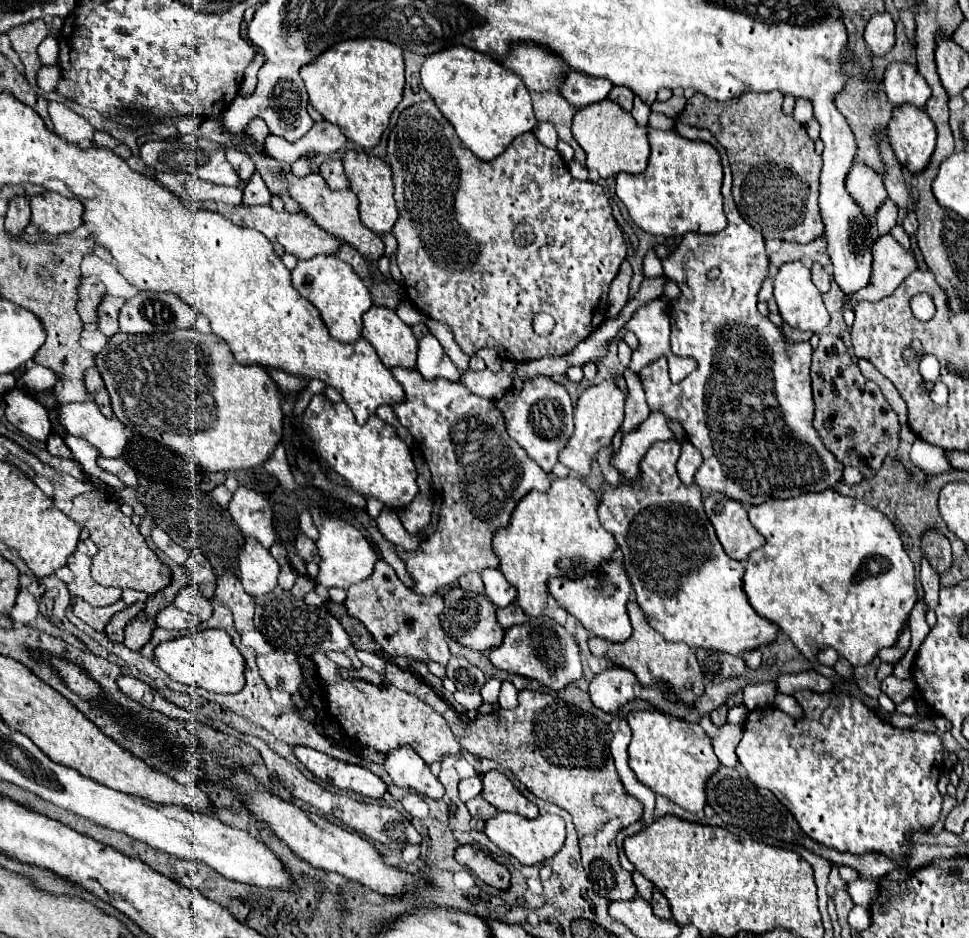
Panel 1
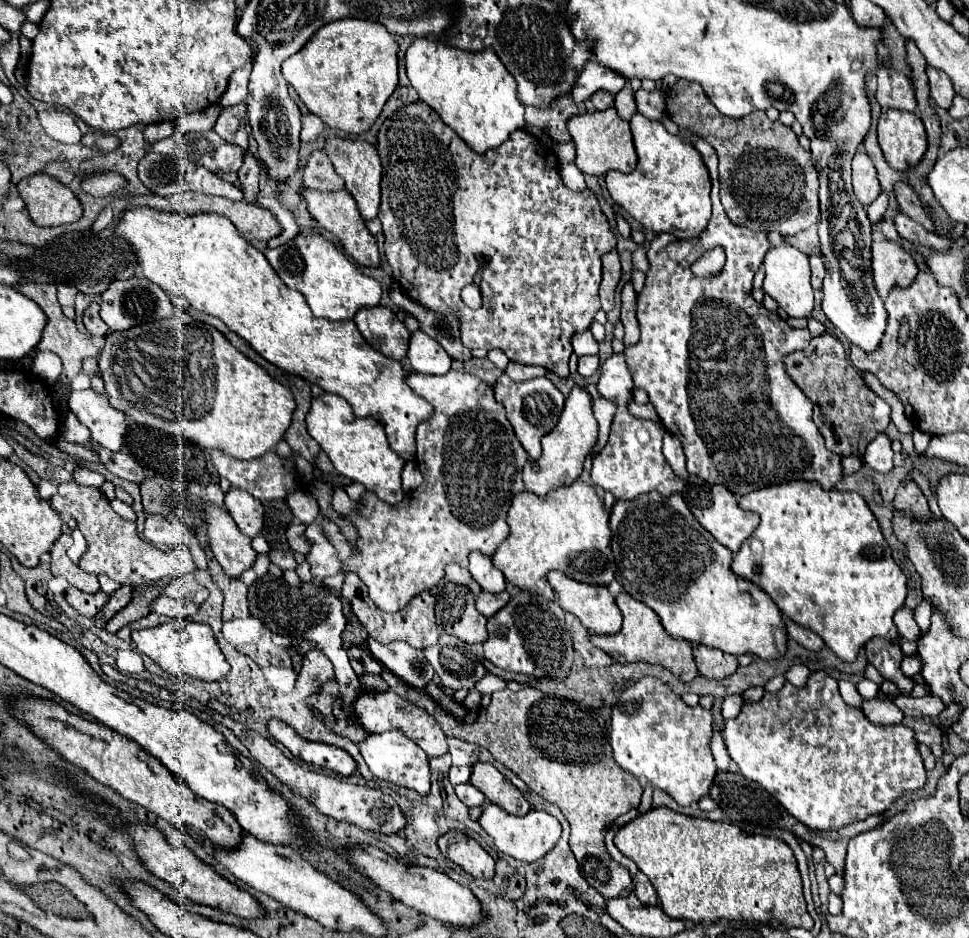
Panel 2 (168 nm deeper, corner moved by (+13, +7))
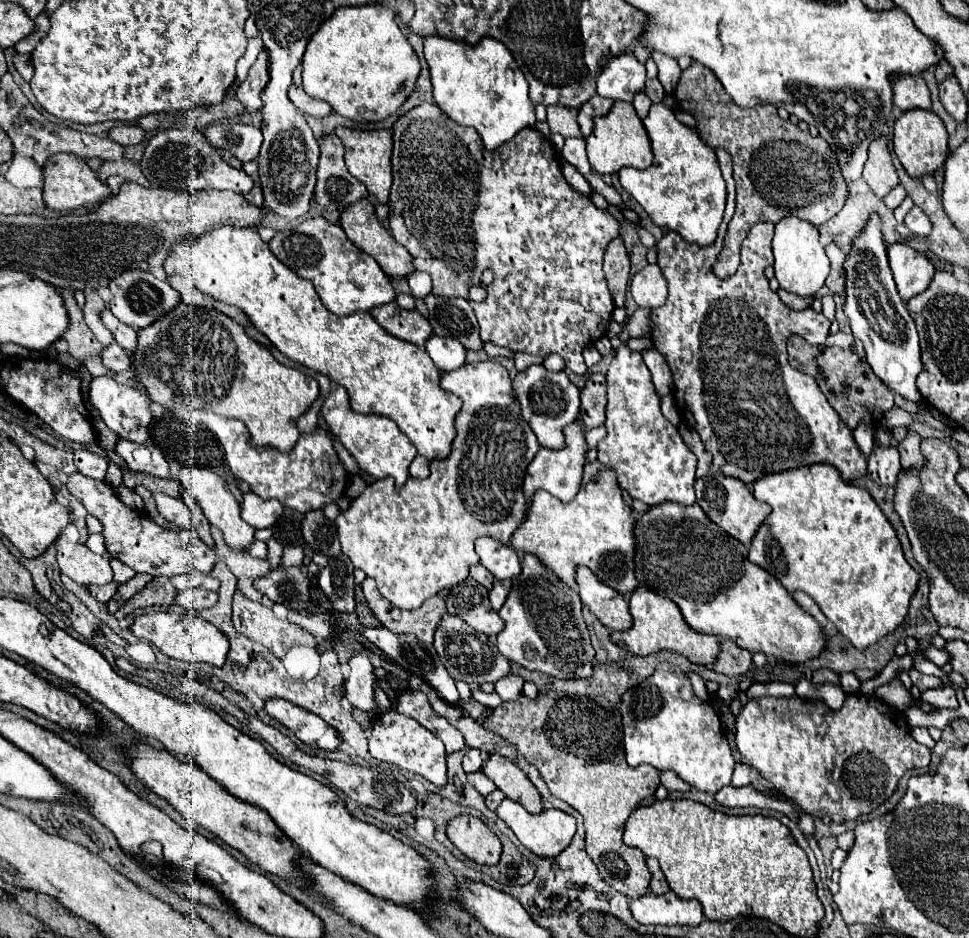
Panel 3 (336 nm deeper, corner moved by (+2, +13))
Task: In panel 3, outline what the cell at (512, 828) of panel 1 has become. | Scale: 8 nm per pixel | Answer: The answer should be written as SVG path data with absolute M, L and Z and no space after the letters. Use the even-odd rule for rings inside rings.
M504 798L502 804L498 806L496 810L498 818L506 822L506 826L516 834L516 838L530 850L534 852L536 856L542 856L542 858L550 858L550 856L556 856L560 854L572 840L574 832L576 832L576 820L562 812L562 810L556 810L556 808L548 808L540 814L530 814L528 810L524 810L518 802L510 800L510 798Z

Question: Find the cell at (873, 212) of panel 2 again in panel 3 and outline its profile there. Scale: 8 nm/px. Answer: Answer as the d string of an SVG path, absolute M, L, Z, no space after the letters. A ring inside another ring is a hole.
M898 184L894 190L890 190L886 196L884 196L884 204L888 206L888 208L898 208L900 206L900 202L906 198L906 190Z

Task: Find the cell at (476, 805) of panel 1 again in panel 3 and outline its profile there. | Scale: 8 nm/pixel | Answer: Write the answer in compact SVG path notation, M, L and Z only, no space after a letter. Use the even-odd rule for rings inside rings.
M474 772L474 774L468 774L468 782L482 794L482 796L488 796L490 792L494 792L496 790L496 786L494 786L494 782L492 780L488 780L482 772Z

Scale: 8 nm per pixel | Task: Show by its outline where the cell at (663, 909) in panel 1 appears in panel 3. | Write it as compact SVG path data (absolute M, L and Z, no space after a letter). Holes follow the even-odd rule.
M654 870L652 872L652 880L650 880L650 892L654 894L666 894L670 888L668 888L668 882L662 874L662 870Z

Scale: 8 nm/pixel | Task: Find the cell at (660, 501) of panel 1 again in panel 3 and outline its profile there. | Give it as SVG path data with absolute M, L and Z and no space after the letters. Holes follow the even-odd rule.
M662 502L662 506L652 506L644 512L634 526L636 538L636 580L640 586L670 598L682 612L686 624L702 634L712 634L718 638L728 638L748 652L764 652L766 656L776 656L778 660L800 664L820 654L824 648L824 632L818 622L806 614L794 598L780 586L780 582L762 570L760 566L748 562L748 550L742 542L734 540L720 526L716 526L704 510L694 506L678 506L676 502Z

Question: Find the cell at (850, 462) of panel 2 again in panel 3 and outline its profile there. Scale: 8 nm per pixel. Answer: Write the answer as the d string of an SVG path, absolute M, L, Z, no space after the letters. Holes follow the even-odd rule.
M862 422L856 430L854 430L854 440L860 448L860 452L870 458L872 454L872 448L874 448L874 426L868 424L868 422Z

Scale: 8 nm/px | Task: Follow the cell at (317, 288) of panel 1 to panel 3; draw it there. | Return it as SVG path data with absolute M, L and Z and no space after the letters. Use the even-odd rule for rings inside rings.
M314 216L294 230L278 232L270 240L272 254L284 262L298 276L310 280L322 304L336 316L350 316L358 310L372 310L374 306L394 300L390 278L382 272L378 262L366 252L358 250L346 236L340 224L330 224L322 216Z

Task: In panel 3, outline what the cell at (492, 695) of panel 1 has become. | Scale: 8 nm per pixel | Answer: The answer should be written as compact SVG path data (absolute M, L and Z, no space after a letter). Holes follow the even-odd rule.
M510 674L506 678L500 678L496 682L496 692L500 694L500 698L506 702L506 700L514 700L518 698L518 694L522 692L522 684L524 684L524 678L516 676L516 674Z

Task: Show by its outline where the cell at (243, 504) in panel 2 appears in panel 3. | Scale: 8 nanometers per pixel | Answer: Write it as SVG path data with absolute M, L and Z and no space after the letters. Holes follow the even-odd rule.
M246 492L242 500L242 518L254 528L270 528L282 514L278 500L264 500L254 492Z

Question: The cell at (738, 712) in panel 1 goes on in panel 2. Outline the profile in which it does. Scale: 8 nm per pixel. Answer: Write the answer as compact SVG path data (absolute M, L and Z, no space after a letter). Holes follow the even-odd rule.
M645 676L627 690L621 692L617 704L613 706L611 716L611 748L615 762L631 772L637 778L647 778L655 788L665 790L679 806L689 806L693 802L699 802L709 794L709 788L717 776L717 766L711 754L711 712L701 706L687 706L665 682Z

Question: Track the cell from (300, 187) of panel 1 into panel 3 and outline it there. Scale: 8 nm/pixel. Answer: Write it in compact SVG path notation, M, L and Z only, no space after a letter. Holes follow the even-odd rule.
M368 198L358 200L352 206L346 206L346 210L342 210L342 216L340 216L340 226L344 228L344 232L348 234L348 238L360 250L364 250L366 254L370 254L388 276L408 276L408 274L414 272L412 256L404 250L402 244L396 244L396 240L388 234L388 230L378 222L378 218L374 214L374 204Z

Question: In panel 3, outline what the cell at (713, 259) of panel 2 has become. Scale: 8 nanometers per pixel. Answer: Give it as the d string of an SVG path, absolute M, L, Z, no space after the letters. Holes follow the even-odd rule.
M692 62L690 68L682 72L674 98L682 110L696 118L698 136L708 146L722 146L734 160L736 212L728 224L719 262L713 267L714 274L721 279L736 272L742 240L756 222L776 224L782 218L798 216L814 226L820 226L844 206L848 190L828 142L822 136L812 138L810 132L802 132L790 120L782 120L776 106L764 104L754 110L738 108L714 74L698 62Z

